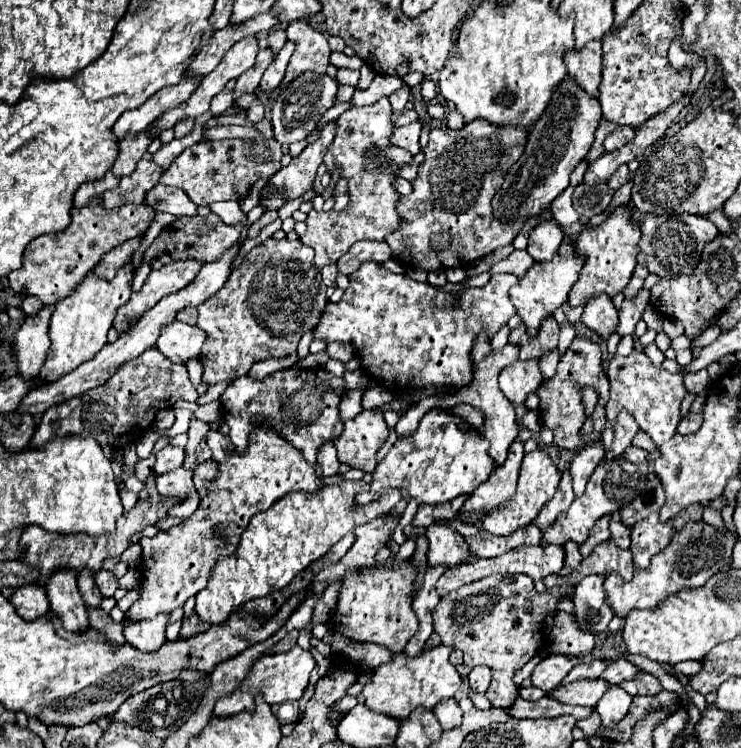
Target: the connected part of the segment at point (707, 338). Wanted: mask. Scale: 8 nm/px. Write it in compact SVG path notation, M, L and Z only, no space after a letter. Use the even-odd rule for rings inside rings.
M717 324L710 326L693 341L693 348L703 348L711 344L721 332L722 330Z

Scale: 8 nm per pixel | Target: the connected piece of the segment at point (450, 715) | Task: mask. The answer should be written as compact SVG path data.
M445 698L435 706L435 714L439 718L439 724L443 726L443 730L451 730L457 728L463 720L463 710L459 708L455 698Z

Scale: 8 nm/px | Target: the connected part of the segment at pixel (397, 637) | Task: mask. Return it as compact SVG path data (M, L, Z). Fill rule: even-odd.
M411 558L401 564L363 566L359 570L345 572L335 616L329 626L351 640L375 642L391 652L401 652L409 638L417 632L417 616L411 608L417 572L419 570Z

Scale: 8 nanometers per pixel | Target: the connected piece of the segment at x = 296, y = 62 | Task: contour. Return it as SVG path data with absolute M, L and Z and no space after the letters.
M299 20L287 26L287 40L295 42L295 52L289 60L285 82L293 82L305 70L315 70L325 74L331 50L327 38L321 32L313 30L311 26Z

